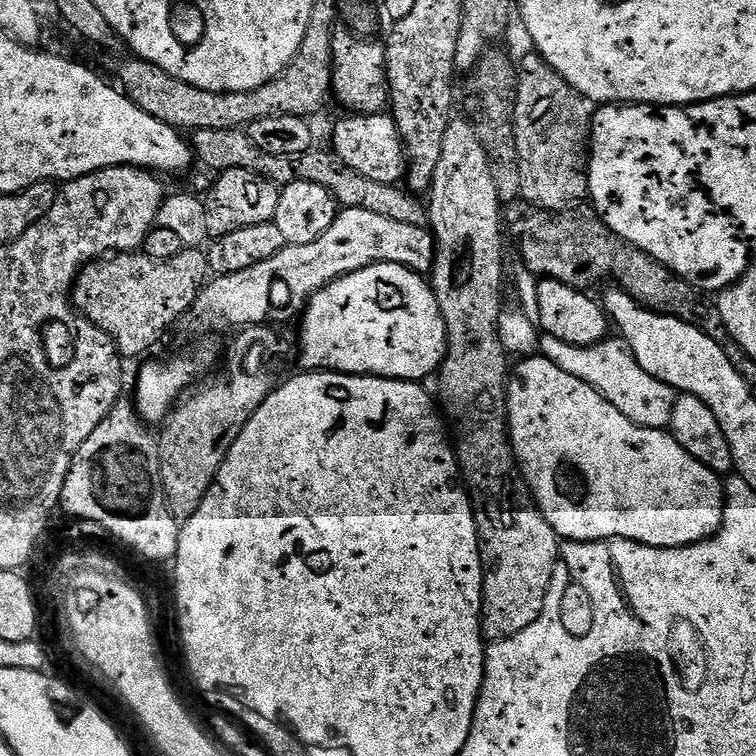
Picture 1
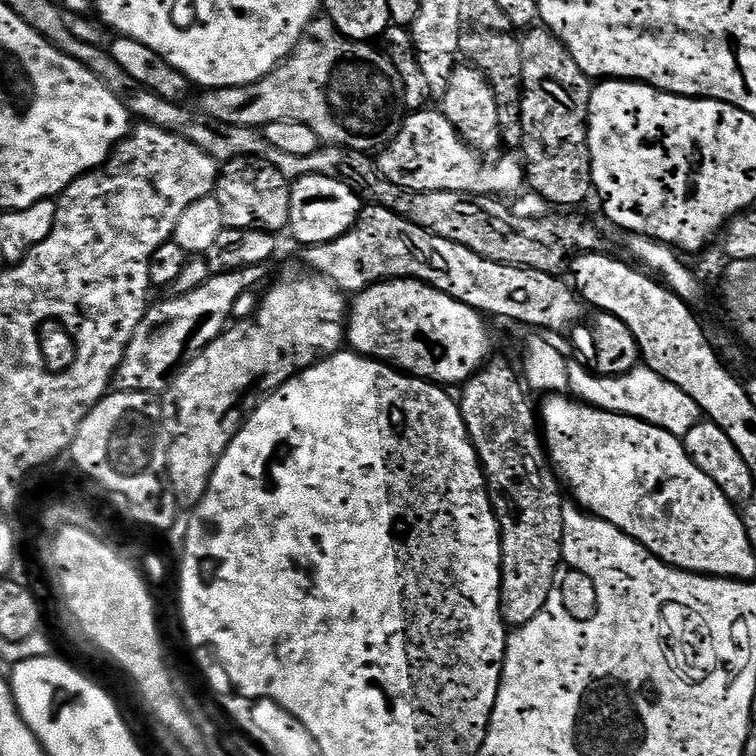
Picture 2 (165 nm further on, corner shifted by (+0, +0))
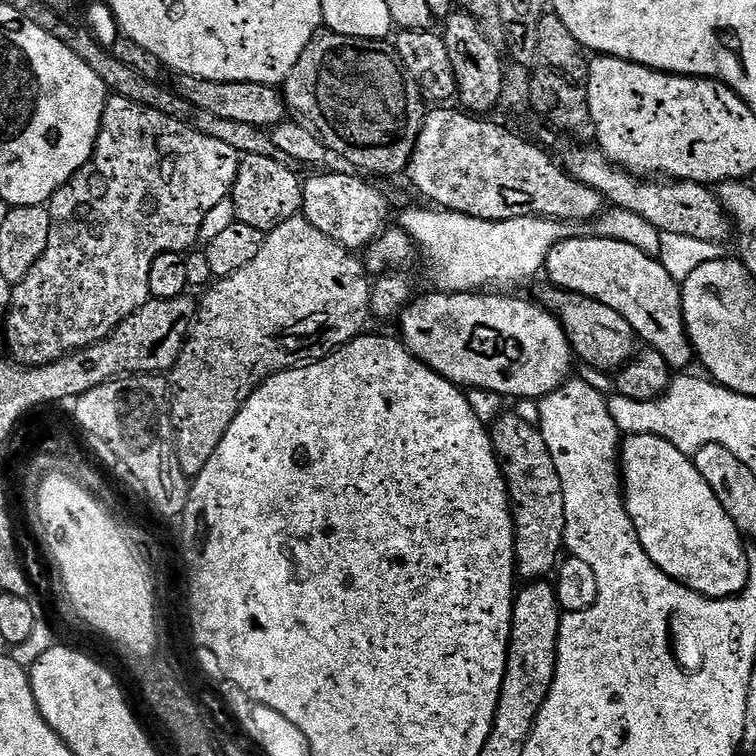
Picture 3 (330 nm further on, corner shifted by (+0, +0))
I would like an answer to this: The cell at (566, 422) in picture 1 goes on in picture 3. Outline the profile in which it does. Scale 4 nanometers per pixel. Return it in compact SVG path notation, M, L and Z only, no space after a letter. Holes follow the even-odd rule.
M638 434L623 441L620 449L620 467L624 505L628 517L634 522L634 530L646 554L667 576L698 594L709 596L711 600L727 600L730 596L740 595L743 588L749 587L745 541L734 522L730 522L730 514L722 510L722 502L714 498L714 490L706 486L706 478L698 474L693 457L682 454L682 450L670 446L666 438Z

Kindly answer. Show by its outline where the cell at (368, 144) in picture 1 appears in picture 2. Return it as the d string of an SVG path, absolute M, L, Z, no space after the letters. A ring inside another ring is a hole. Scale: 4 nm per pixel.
M436 110L405 115L399 134L379 153L378 167L383 176L394 182L394 186L402 186L407 192L454 190L468 192L472 196L508 198L511 192L519 193L519 188L525 187L526 168L519 155L504 155L508 156L493 164L483 164L481 153L475 152L460 137L443 111Z

